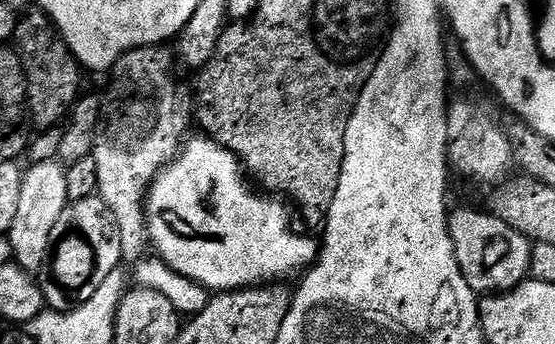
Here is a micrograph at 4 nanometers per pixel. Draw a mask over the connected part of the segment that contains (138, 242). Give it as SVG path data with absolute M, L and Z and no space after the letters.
M147 45L144 49L130 49L128 53L124 53L109 71L111 86L107 89L107 101L105 97L101 105L103 126L98 130L93 156L99 184L97 193L109 207L119 228L124 262L135 263L148 252L149 238L145 216L147 191L161 170L175 160L188 136L183 97L175 86L175 67L177 68L177 61L170 48L167 50L163 45Z

